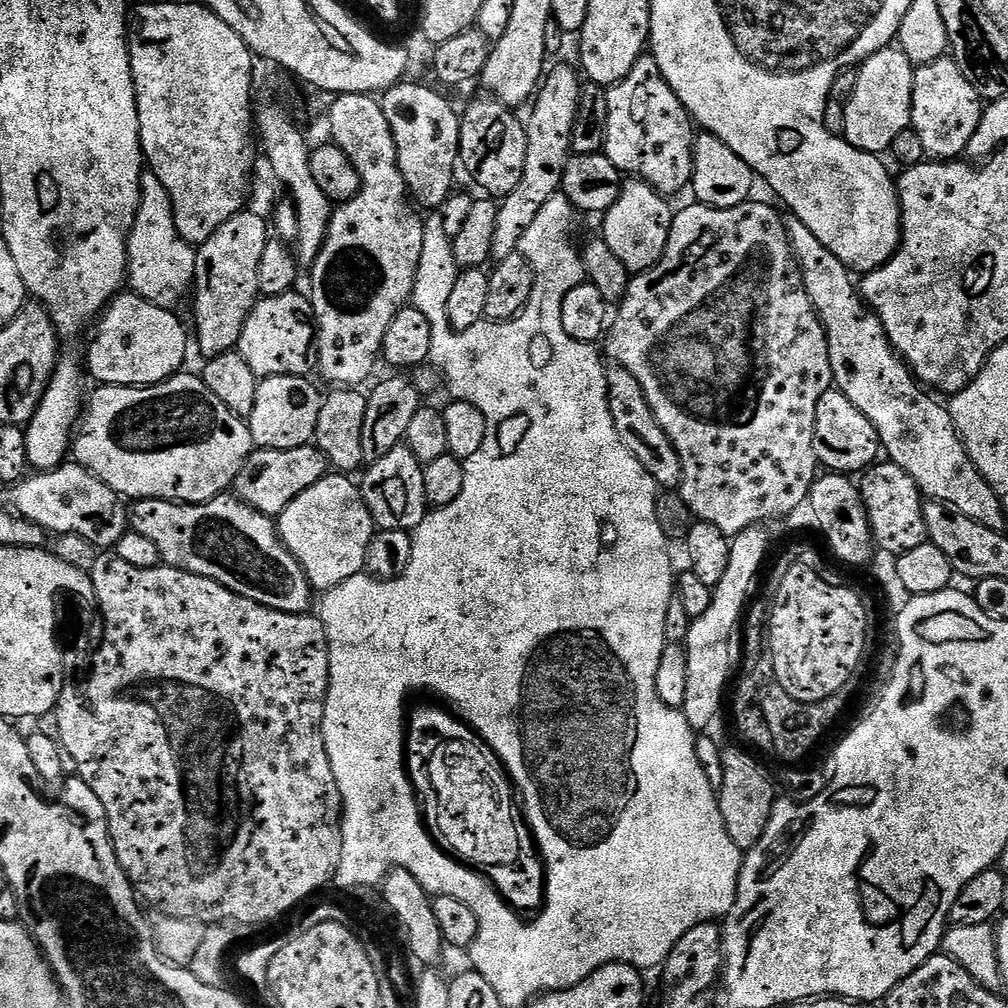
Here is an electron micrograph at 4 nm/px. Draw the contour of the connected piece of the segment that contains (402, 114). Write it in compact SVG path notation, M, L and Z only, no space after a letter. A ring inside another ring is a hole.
M401 82L395 84L393 88L388 89L383 93L382 103L384 106L384 113L386 114L386 122L390 122L390 130L394 134L394 142L396 143L396 149L398 150L398 166L402 170L404 175L404 181L408 184L409 193L414 197L417 205L425 204L428 210L439 210L443 208L444 204L448 201L448 197L452 195L454 191L454 185L452 183L456 180L456 168L458 172L458 161L460 158L460 122L461 117L458 112L452 109L452 104L444 96L439 96L432 88L427 88L424 84L408 84L409 82Z

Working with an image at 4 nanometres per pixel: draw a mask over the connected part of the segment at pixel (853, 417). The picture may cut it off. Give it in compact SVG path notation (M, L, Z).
M830 391L818 398L818 414L814 418L814 450L816 459L824 464L832 474L863 473L881 459L882 449L878 430L874 430L874 422L846 398L846 394Z

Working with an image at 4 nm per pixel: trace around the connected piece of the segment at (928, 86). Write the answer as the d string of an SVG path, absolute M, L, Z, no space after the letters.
M945 58L919 65L913 78L912 127L922 138L925 157L936 162L952 162L968 150L974 130L982 118L985 101L974 90L970 78L962 74L955 60Z

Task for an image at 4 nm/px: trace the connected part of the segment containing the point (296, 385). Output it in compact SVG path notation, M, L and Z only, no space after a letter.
M265 376L260 380L254 410L246 418L256 448L294 450L315 441L324 396L310 381L303 376Z

